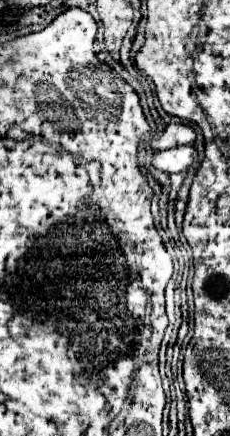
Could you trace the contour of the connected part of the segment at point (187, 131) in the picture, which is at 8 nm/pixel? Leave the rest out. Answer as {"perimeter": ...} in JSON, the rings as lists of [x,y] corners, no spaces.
{"perimeter":[[[170,123],[160,137],[150,141],[150,147],[152,147],[152,151],[164,151],[164,149],[170,149],[170,147],[176,147],[176,145],[194,143],[194,139],[196,139],[196,133],[190,125]]]}

